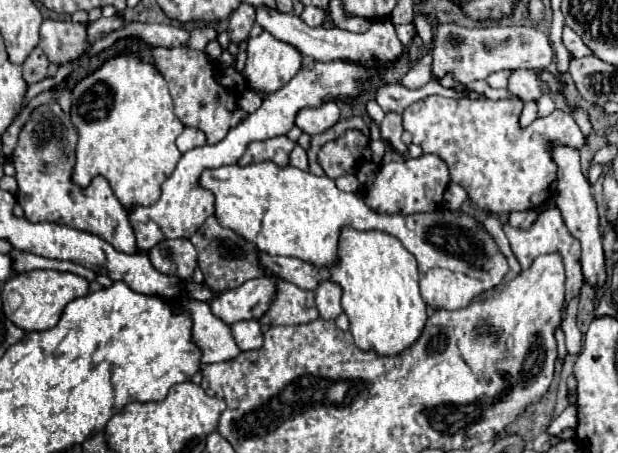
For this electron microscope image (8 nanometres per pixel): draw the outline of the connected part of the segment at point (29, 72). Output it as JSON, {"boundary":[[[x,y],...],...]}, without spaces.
{"boundary":[[[37,47],[29,57],[27,61],[23,63],[23,79],[33,85],[33,83],[39,83],[47,77],[47,67],[49,67],[49,61],[45,57],[45,53]]]}

